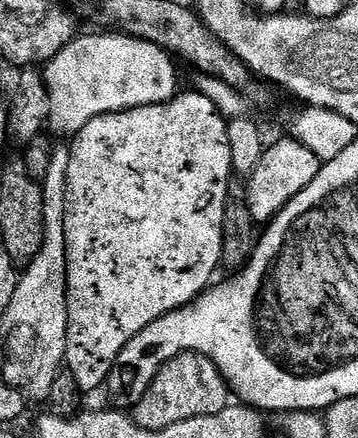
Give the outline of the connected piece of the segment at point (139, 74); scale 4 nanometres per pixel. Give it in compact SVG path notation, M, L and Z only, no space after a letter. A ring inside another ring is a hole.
M120 32L93 33L97 34L74 37L44 67L46 87L57 86L61 94L73 94L77 102L85 102L85 110L101 110L104 114L119 113L117 106L134 110L177 97L177 70L169 51L156 42L145 42Z

